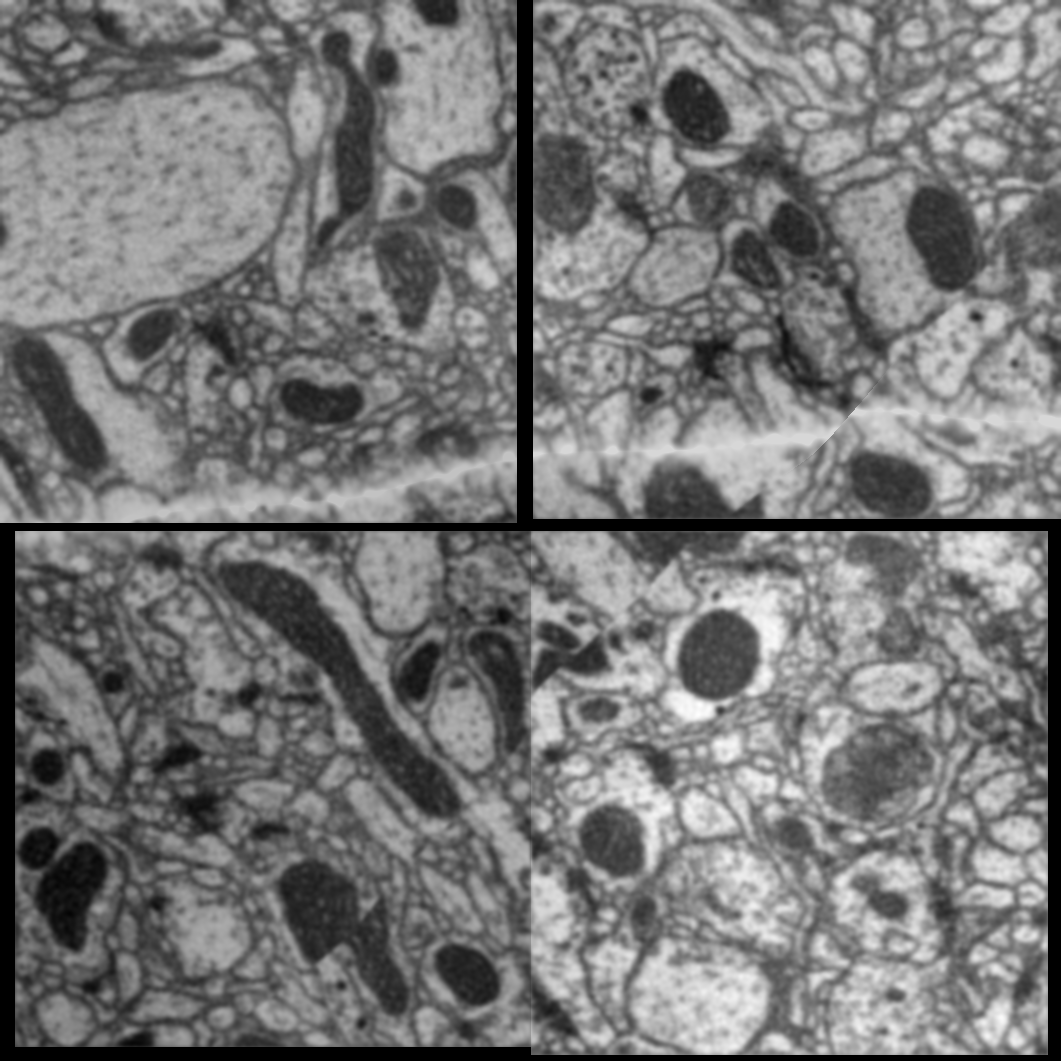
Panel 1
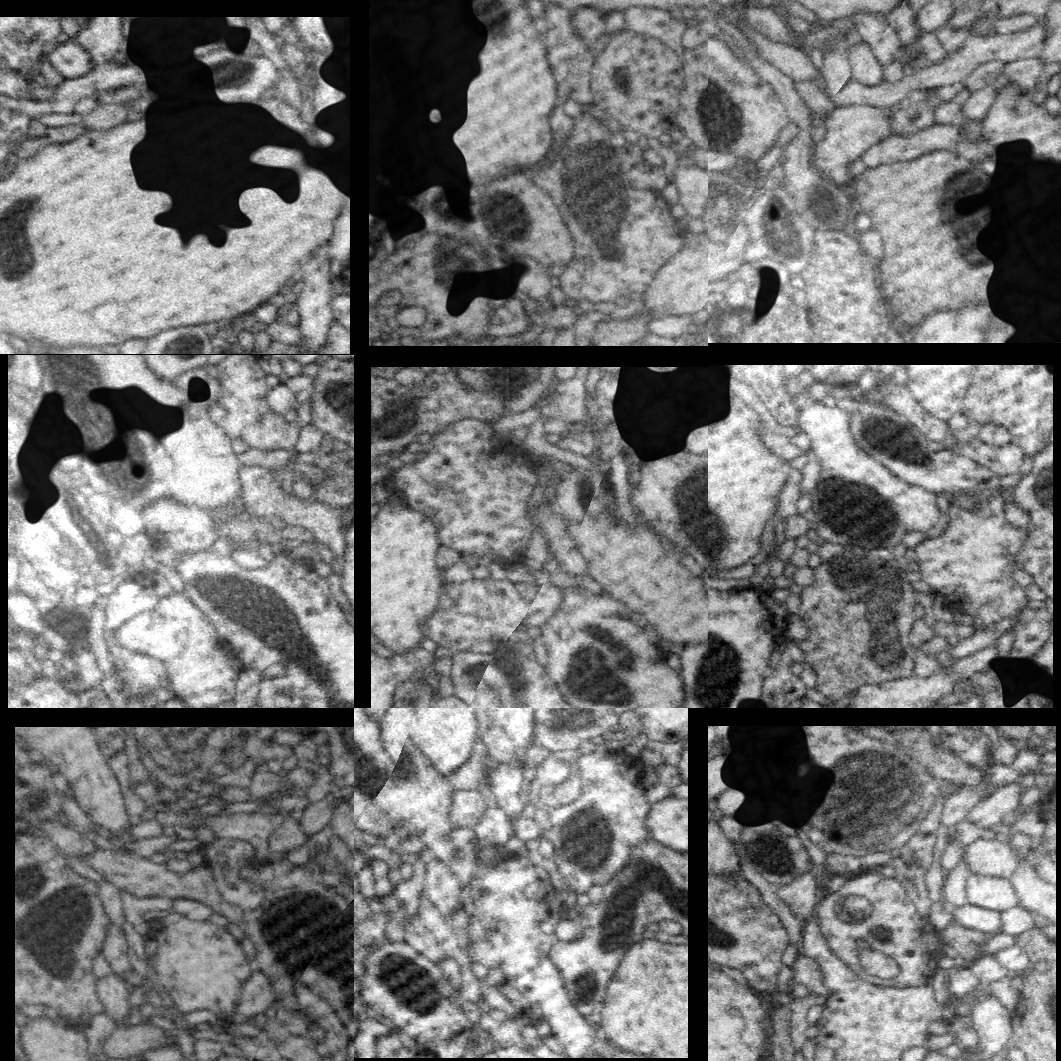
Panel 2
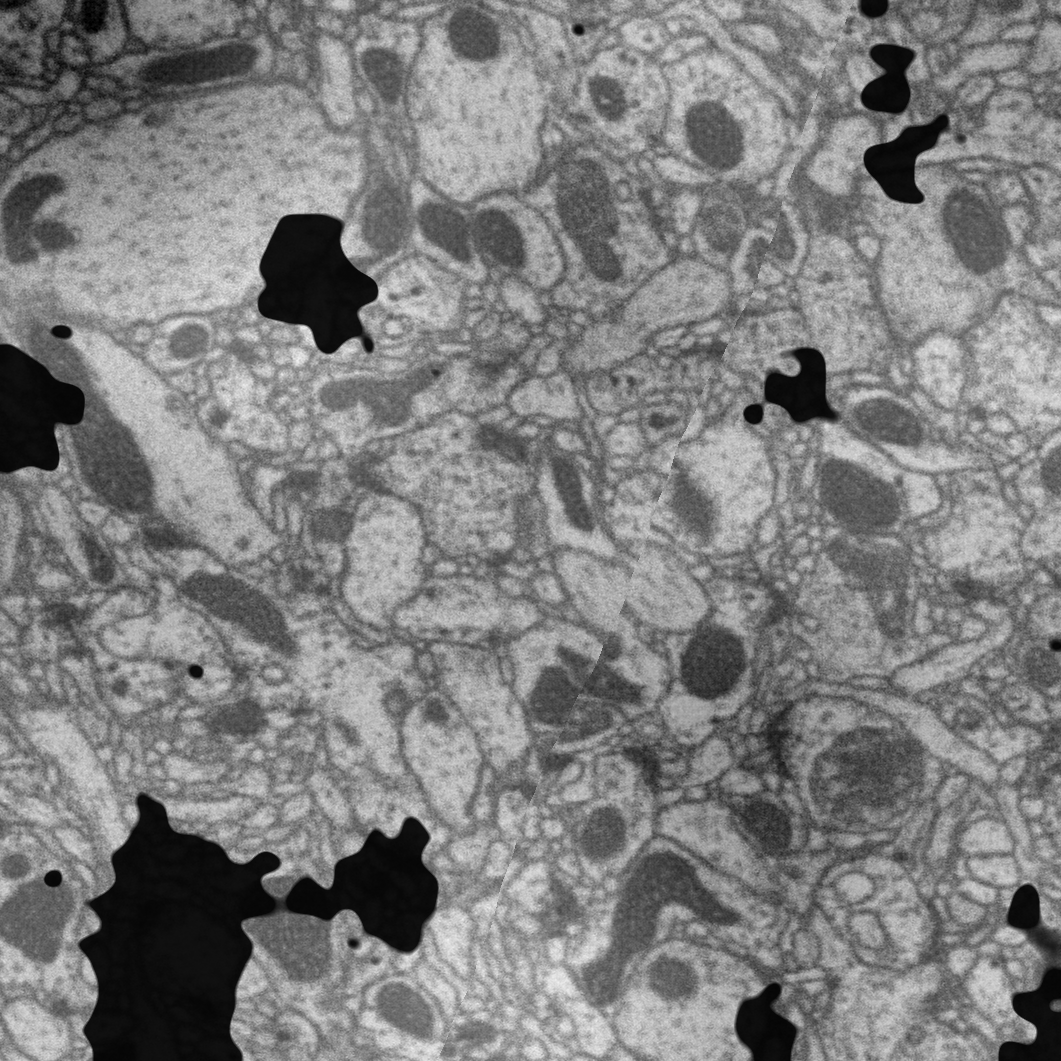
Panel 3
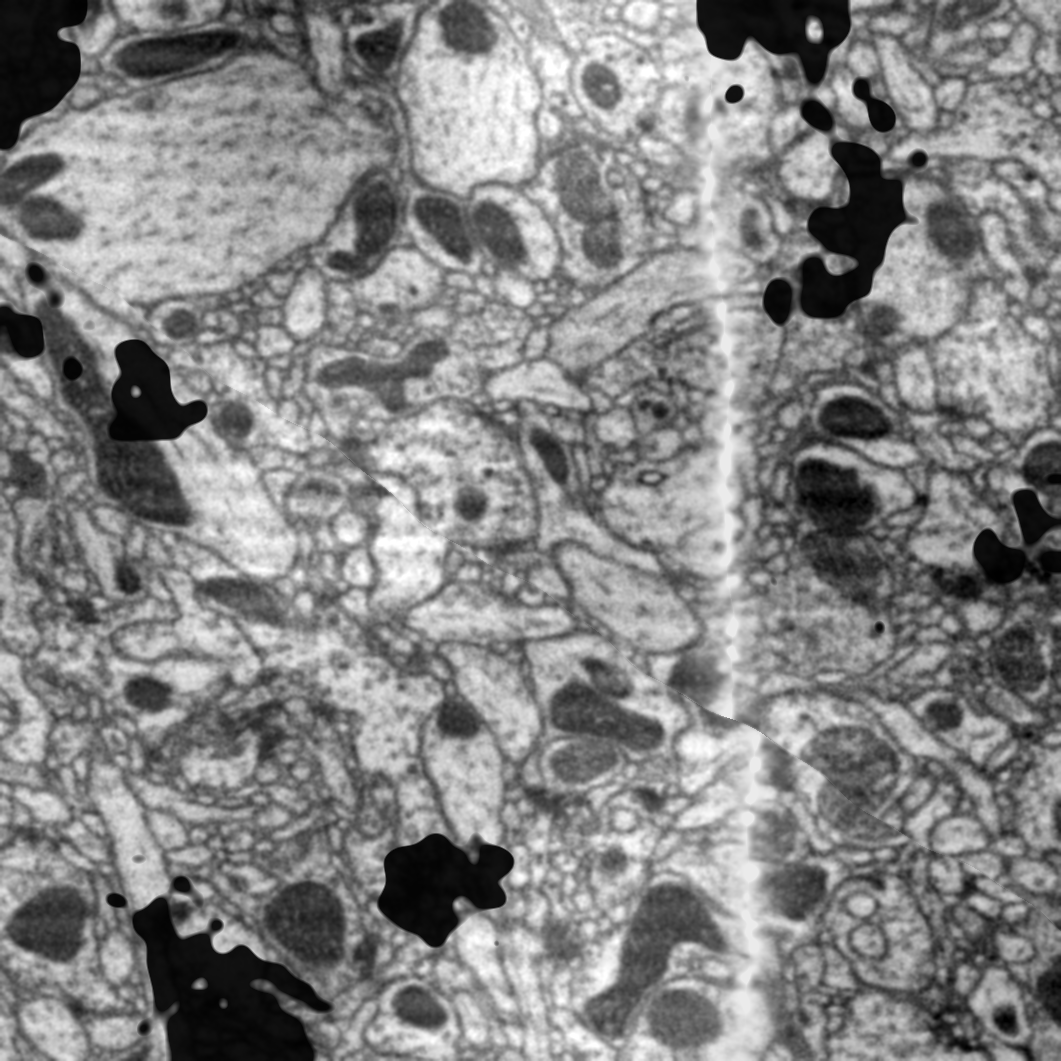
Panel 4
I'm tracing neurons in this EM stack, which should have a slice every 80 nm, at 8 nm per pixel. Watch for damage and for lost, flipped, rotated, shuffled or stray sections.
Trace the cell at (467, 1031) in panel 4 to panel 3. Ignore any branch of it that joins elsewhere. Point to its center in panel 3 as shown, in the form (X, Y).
(434, 984)

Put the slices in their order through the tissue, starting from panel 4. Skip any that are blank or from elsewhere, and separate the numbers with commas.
4, 3, 2, 1

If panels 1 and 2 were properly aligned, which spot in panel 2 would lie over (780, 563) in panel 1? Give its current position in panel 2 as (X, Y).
(768, 582)

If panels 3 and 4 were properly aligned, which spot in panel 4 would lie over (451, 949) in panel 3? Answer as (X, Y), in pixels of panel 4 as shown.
(473, 952)

